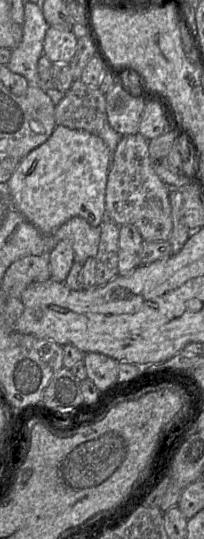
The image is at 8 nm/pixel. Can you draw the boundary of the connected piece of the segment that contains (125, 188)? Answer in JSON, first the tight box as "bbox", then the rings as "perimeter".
{"bbox":[105,132,173,241],"perimeter":[[[139,132],[122,135],[111,156],[105,191],[106,218],[118,225],[136,226],[144,241],[168,241],[173,227],[169,188],[151,165],[148,144],[149,140]]]}

